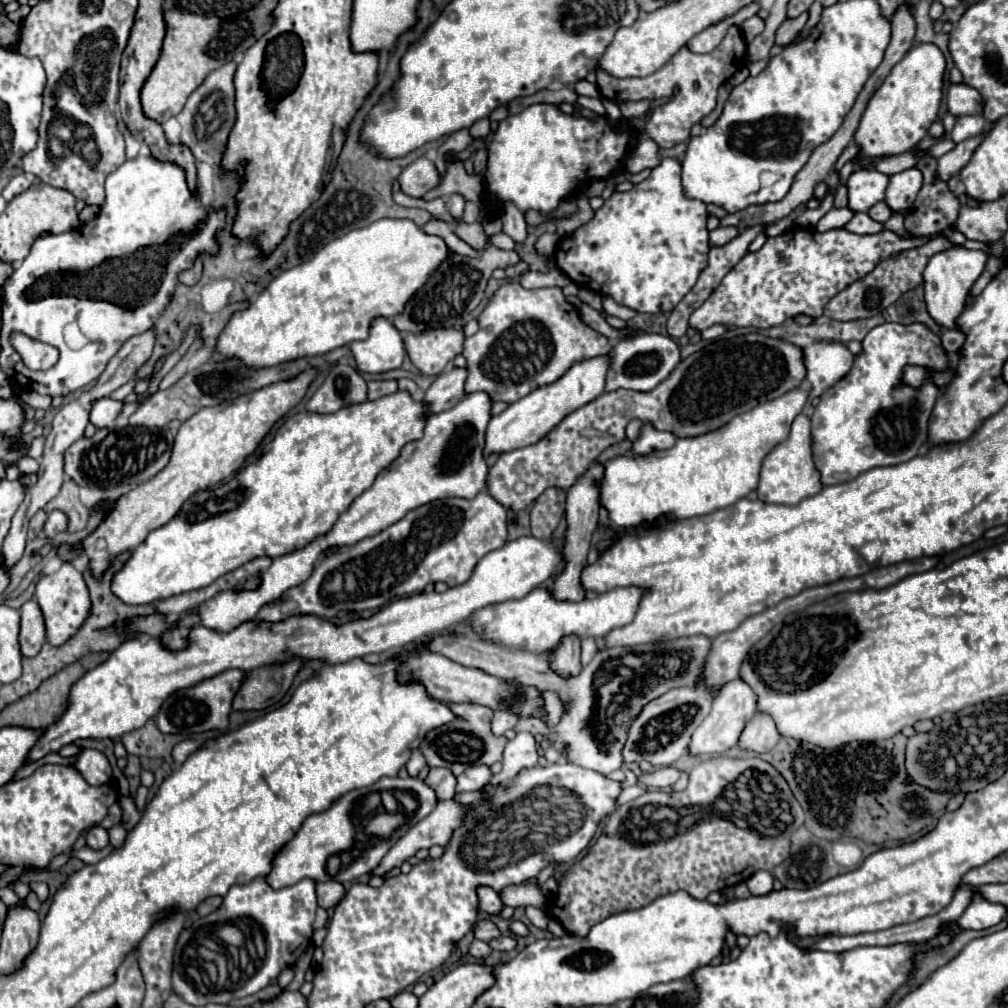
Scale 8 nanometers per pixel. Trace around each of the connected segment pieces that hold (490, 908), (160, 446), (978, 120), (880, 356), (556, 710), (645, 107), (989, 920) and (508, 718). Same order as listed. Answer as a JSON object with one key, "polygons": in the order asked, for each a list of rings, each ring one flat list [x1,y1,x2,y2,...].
{"polygons":[[[479,887,477,895,479,895,479,901,481,901,481,911,483,911,483,913,495,915,495,917,501,915,505,903,501,901,501,897,499,897,493,889,489,889,489,887]],[[117,425,115,429,99,429,91,439,75,441,63,455,63,471,81,487,129,491,155,477,169,463,171,451,173,433,167,427]],[[963,115,963,117,957,117,957,123,955,123,953,131,951,131,951,141,959,143,959,141,965,141,969,137,977,137,985,129,987,129,987,121,985,121,983,115]],[[883,323,873,327,865,335,865,339,861,341,861,353,855,355,851,371,833,387,823,391,823,395,819,397,819,405,815,407,815,413,811,417,813,463,819,471,819,479,823,485,853,481,859,473,865,473,875,465,897,465,899,461,909,461,927,447,927,425,941,391,933,381,925,381,921,387,907,385,903,381,903,369,907,365,925,367,929,373,951,369,951,361,945,349,941,347,941,337,931,333,923,323]],[[545,691,543,693,545,699,545,711,547,711,547,725,555,725,561,719,561,713,565,711,565,705,561,703,561,699,553,693,553,691]],[[625,101,621,103,621,113,625,119,643,117,649,111,649,101]],[[975,891,969,907,955,921,955,927,957,927,957,931,967,931,967,929,983,931,983,929,999,925,1005,917,1007,917,1007,907,1005,905,991,903]],[[495,711,493,721,491,721,491,733,495,733,497,737,503,735,507,729,513,729,517,723,517,715,507,713,507,711]]]}

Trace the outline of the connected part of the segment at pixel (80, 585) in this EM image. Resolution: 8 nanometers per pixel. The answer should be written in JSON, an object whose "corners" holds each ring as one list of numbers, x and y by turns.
{"corners":[[63,563,59,571,53,575,41,577,37,583,35,599,45,615,45,627,47,627,47,641,51,645,63,645,69,637,73,637,79,627,85,623,85,619,91,613,91,599,89,599,89,589,85,585,85,579,81,571,77,571,71,563]]}

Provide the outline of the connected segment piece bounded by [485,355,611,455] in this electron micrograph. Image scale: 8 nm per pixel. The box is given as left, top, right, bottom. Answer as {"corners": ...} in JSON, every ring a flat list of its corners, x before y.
{"corners":[[599,355,599,357,589,357,587,361,579,361,571,365,571,369,563,377,559,377,559,381,553,381,551,385,543,385,531,391,527,397,509,405,503,413,491,417,485,435,485,455,527,447,539,441,541,437,545,437,563,417,567,417,567,413,587,405,589,401,593,401,603,393,609,365,611,365,611,355]]}

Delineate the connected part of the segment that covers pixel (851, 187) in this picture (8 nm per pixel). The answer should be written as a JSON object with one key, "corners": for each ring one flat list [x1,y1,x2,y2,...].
{"corners":[[875,169,851,173,847,181,847,199,849,199,847,207,855,213,869,211,875,203,885,199,887,183,889,183,889,177]]}

